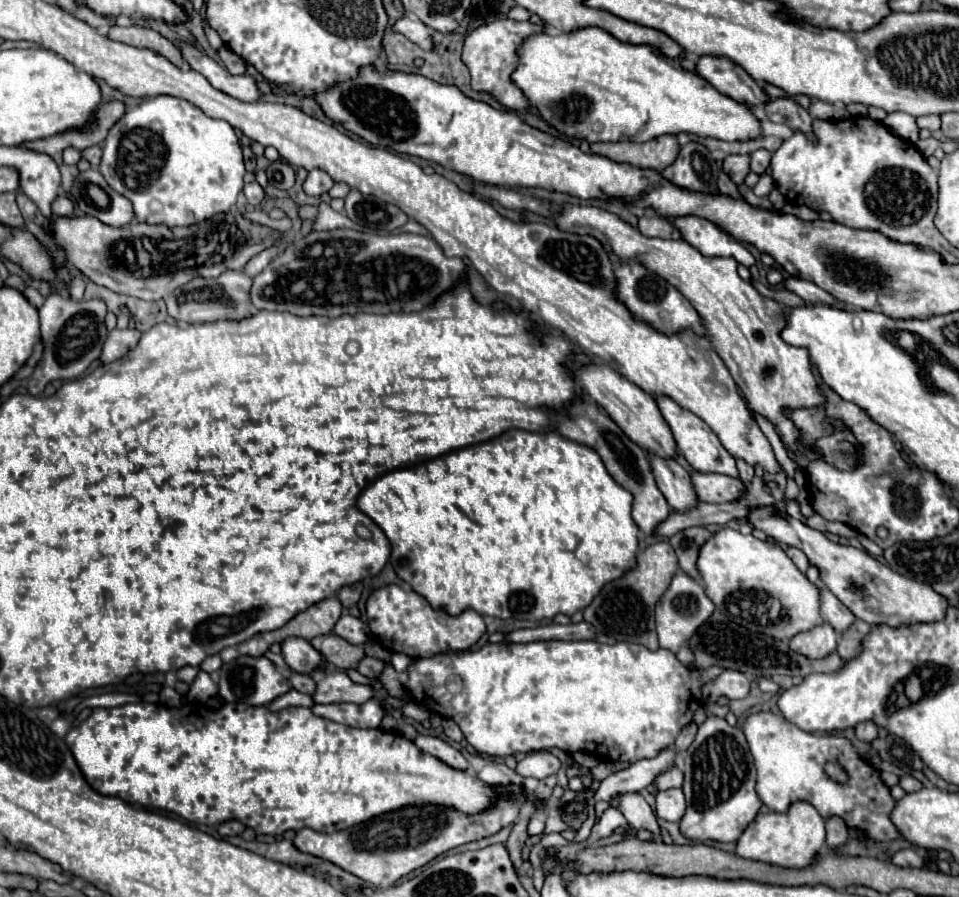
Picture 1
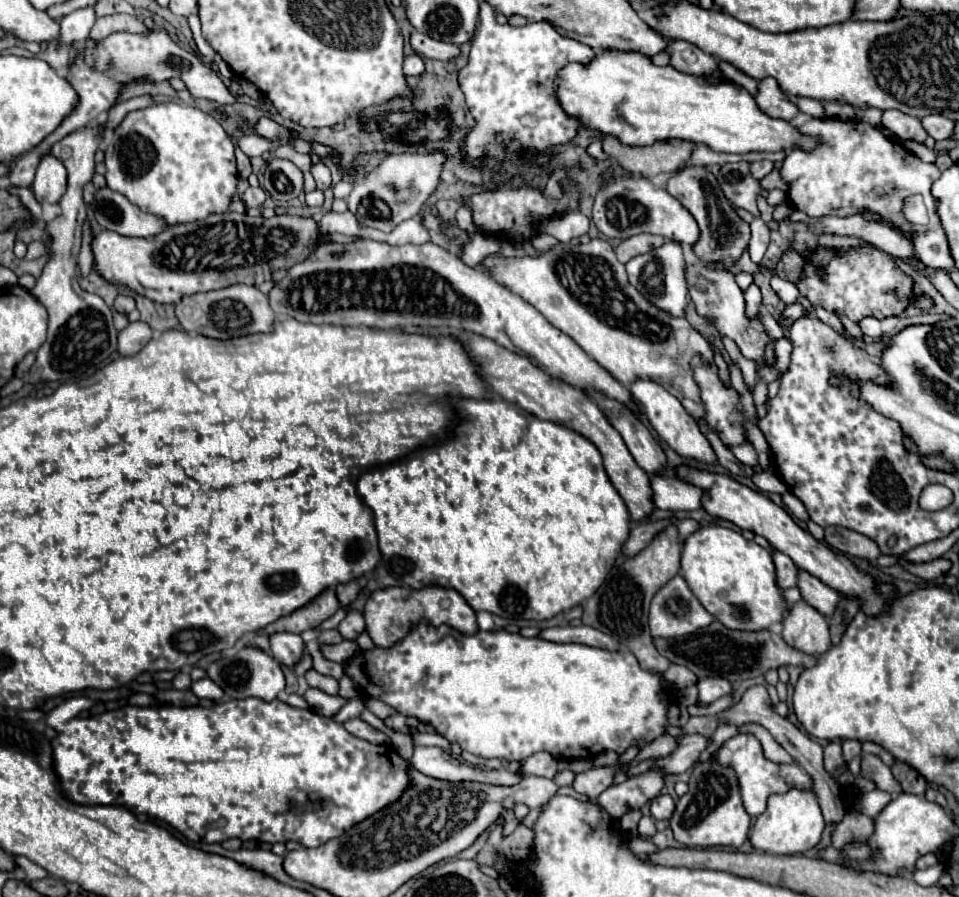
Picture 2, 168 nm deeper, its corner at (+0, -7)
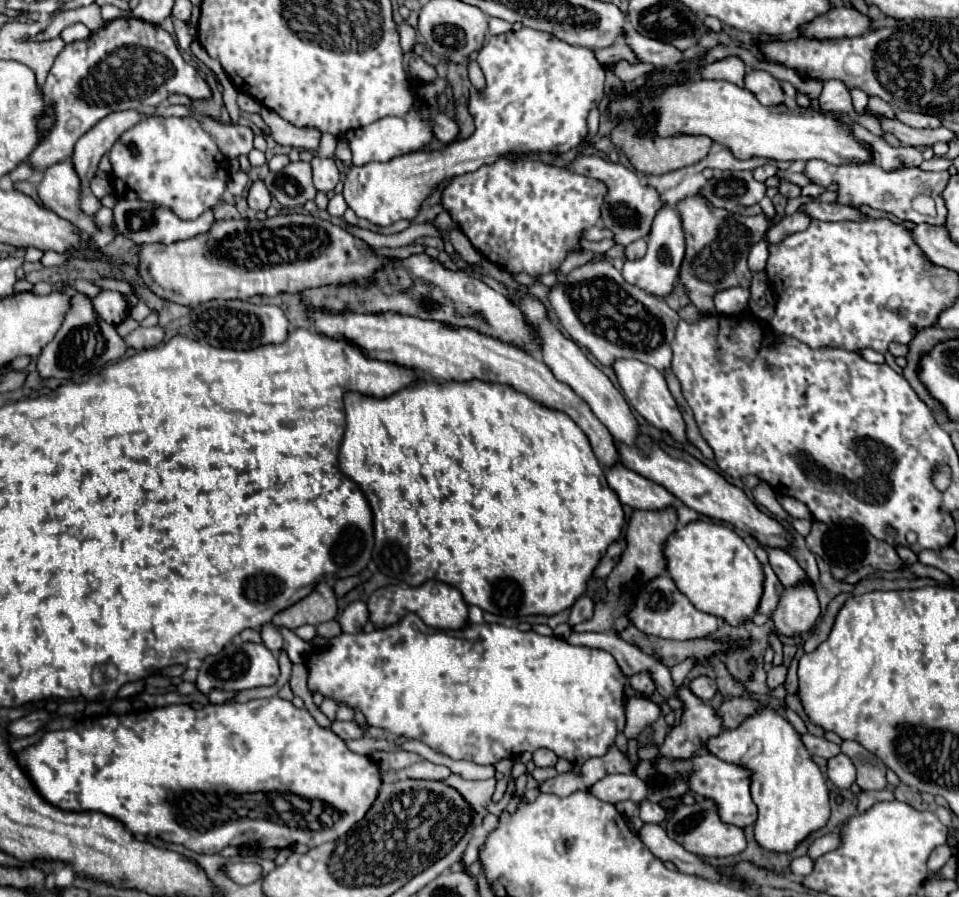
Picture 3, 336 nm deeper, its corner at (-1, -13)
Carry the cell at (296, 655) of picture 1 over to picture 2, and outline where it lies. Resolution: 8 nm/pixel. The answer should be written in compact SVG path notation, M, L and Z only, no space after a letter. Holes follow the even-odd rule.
M272 634L270 636L270 650L272 656L284 664L284 666L294 666L300 662L304 656L304 642L298 634Z

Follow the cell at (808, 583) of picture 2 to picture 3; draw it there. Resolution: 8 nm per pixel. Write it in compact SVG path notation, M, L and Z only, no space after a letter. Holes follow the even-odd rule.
M763 546L763 550L767 552L769 564L785 588L789 588L789 584L799 584L807 578L805 570L801 570L801 566L785 550L771 546Z

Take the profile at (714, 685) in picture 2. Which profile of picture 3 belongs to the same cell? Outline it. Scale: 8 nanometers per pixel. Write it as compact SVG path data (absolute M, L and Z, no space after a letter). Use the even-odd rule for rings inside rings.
M697 676L697 678L693 678L693 680L689 682L689 688L691 688L691 692L693 692L695 696L699 696L699 698L705 700L705 702L709 702L709 700L717 694L717 684L715 684L715 680L711 680L711 678L707 678L707 676Z

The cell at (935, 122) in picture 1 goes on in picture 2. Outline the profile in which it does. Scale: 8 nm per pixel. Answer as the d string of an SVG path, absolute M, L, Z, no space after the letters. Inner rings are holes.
M886 110L882 116L882 126L892 130L898 138L916 140L916 142L924 142L928 138L928 132L924 130L924 126L918 118L900 114L898 110Z

